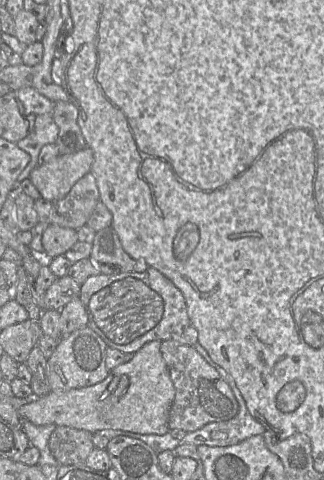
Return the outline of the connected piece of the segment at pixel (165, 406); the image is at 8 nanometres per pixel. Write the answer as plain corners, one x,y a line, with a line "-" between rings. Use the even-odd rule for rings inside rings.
160,340
149,341
133,358
109,371
107,377
92,386
64,392
50,391
17,409
21,419
37,426
55,424
86,430
92,434
116,429
138,434
163,435
170,431
169,413
175,387
161,354

